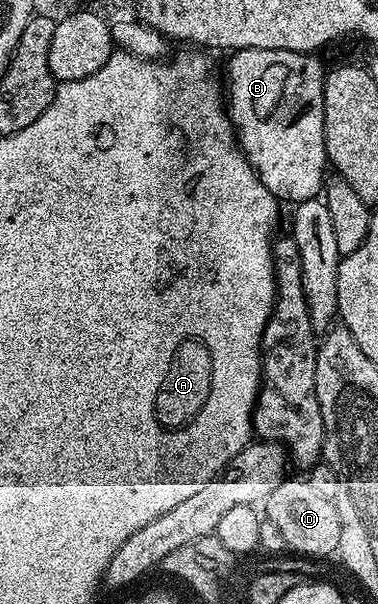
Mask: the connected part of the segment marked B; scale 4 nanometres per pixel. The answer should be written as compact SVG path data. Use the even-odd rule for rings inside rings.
M241 48L230 53L231 61L227 64L227 84L225 80L225 96L229 101L229 115L231 123L234 125L235 138L239 141L239 146L243 150L244 156L253 166L253 170L259 175L259 181L273 193L275 199L280 202L288 200L291 206L314 200L324 191L325 179L323 171L328 171L327 151L323 141L323 78L325 67L315 54L306 52L294 52L293 50L261 50L260 48Z

